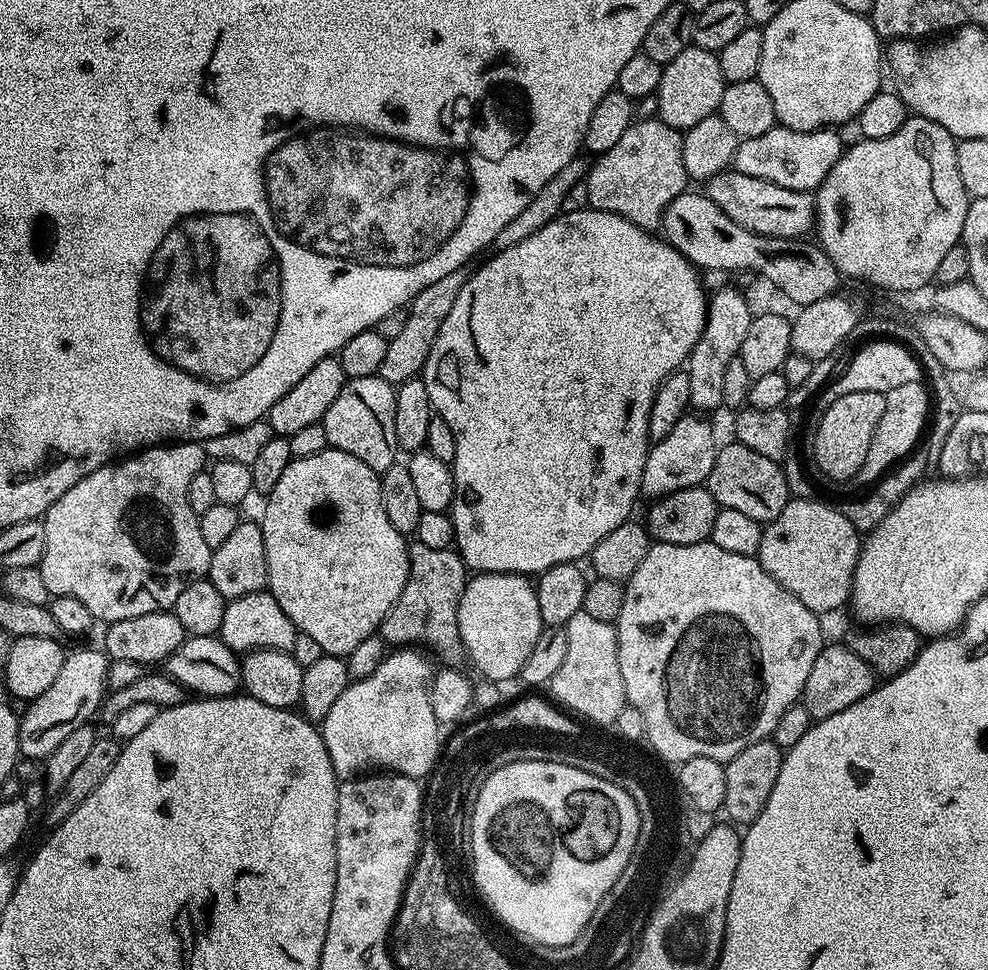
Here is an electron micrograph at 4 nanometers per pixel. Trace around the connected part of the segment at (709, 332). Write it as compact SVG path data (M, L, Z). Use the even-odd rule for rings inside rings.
M739 287L720 288L713 296L711 293L704 329L686 361L686 371L690 378L690 405L697 413L709 414L721 407L726 366L730 366L730 362L739 357L752 318L750 306L746 306L746 298Z

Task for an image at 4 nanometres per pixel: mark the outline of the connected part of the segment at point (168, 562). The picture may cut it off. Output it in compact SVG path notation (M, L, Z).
M165 442L159 446L145 448L135 454L129 454L123 458L117 459L111 464L103 464L98 470L86 474L82 482L74 482L54 506L45 512L42 517L42 523L46 530L46 550L42 554L38 565L42 579L46 581L46 590L49 597L65 596L66 598L78 598L78 602L86 605L86 610L90 610L93 621L107 622L113 624L122 618L138 618L138 614L154 614L155 612L166 612L175 609L178 602L178 594L186 590L188 584L193 584L195 580L202 580L207 577L208 567L212 561L212 550L206 546L202 538L200 529L200 517L190 510L190 482L194 474L205 471L206 457L204 454L204 445L200 442Z

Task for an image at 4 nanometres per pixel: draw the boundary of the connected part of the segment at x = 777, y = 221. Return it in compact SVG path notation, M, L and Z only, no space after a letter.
M725 170L709 178L706 195L722 214L726 214L726 218L734 218L738 226L746 226L746 230L759 236L794 240L807 237L814 228L816 205L811 192L786 190L786 186L774 186L774 182L762 178L750 178L750 174Z

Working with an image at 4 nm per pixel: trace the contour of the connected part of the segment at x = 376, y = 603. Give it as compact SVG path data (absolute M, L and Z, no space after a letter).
M329 446L323 448L318 454L310 454L310 458L298 456L289 462L282 478L278 478L274 490L267 493L265 500L268 501L264 504L264 517L259 517L258 520L262 538L266 542L267 591L271 592L272 597L278 602L278 606L282 606L286 618L290 618L290 622L294 622L297 632L310 634L310 638L314 638L314 642L318 642L318 646L322 646L325 656L347 658L350 650L354 650L354 646L361 644L365 638L377 635L380 624L386 618L388 611L398 602L398 594L402 594L408 581L409 541L404 534L394 528L393 523L387 518L380 486L381 477L374 470L370 470L370 466L366 466L366 462L354 458L354 454L346 454L342 450Z

